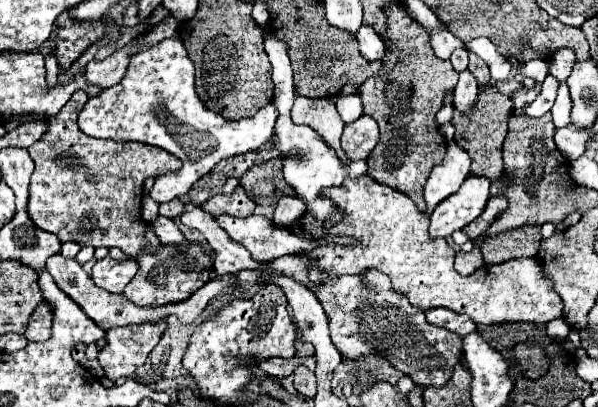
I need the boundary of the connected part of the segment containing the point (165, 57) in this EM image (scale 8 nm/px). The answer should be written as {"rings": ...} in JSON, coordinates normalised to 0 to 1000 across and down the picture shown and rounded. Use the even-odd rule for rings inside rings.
{"rings":[[[286,91],[222,135],[206,199],[142,253],[132,278],[132,317],[162,342],[263,356],[303,391],[306,410],[263,435],[253,464],[253,484],[263,499],[276,499],[309,479],[323,450],[346,430],[370,391],[410,381],[450,351],[460,337],[463,287],[467,273],[457,253],[433,268],[423,287],[396,297],[380,297],[349,273],[326,229],[326,165],[313,140],[306,101]]]}

